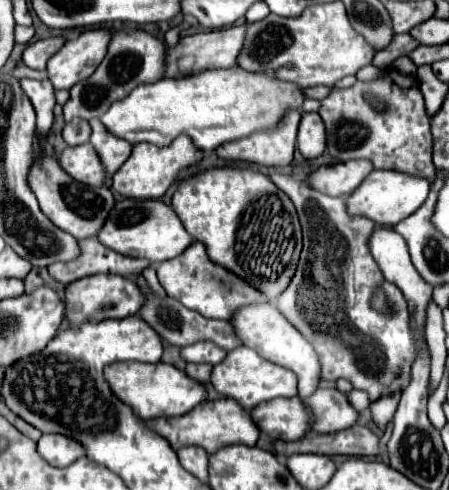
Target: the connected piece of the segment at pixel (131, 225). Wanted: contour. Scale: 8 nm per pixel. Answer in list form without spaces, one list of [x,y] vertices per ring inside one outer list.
[[[119,200],[99,230],[97,240],[123,256],[145,258],[153,264],[179,256],[193,242],[173,208],[161,200]]]

